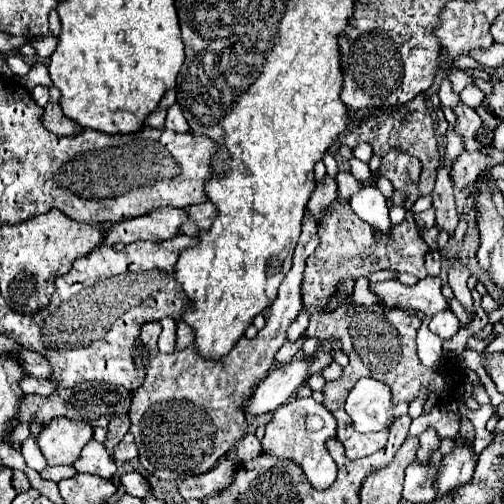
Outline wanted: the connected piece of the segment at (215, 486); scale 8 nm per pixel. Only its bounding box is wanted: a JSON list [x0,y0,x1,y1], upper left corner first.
[179,458,239,500]

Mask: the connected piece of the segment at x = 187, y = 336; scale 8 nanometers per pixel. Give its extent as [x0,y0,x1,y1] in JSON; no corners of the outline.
[177,320,195,350]

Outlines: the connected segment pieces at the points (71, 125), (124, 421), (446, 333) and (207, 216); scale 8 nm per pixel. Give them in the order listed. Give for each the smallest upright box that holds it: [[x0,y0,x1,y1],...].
[[43,86,83,136],[105,414,131,452],[429,308,459,340],[181,202,219,236]]

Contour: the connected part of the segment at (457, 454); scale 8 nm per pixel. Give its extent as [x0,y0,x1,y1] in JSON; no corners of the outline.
[435,442,477,496]

